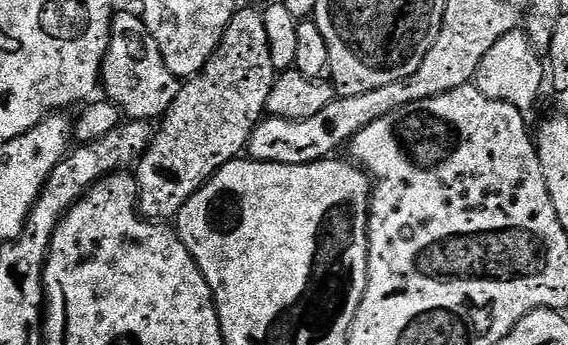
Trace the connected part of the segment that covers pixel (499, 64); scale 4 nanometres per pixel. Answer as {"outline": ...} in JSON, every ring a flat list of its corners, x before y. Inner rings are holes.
{"outline":[[517,30,498,38,494,46,490,46,486,58,476,71,474,81,478,90,486,94,486,98,494,98,498,102,510,102,520,112,531,114,540,100,540,91,546,88,546,64,541,53,532,49,528,36,522,30]]}

